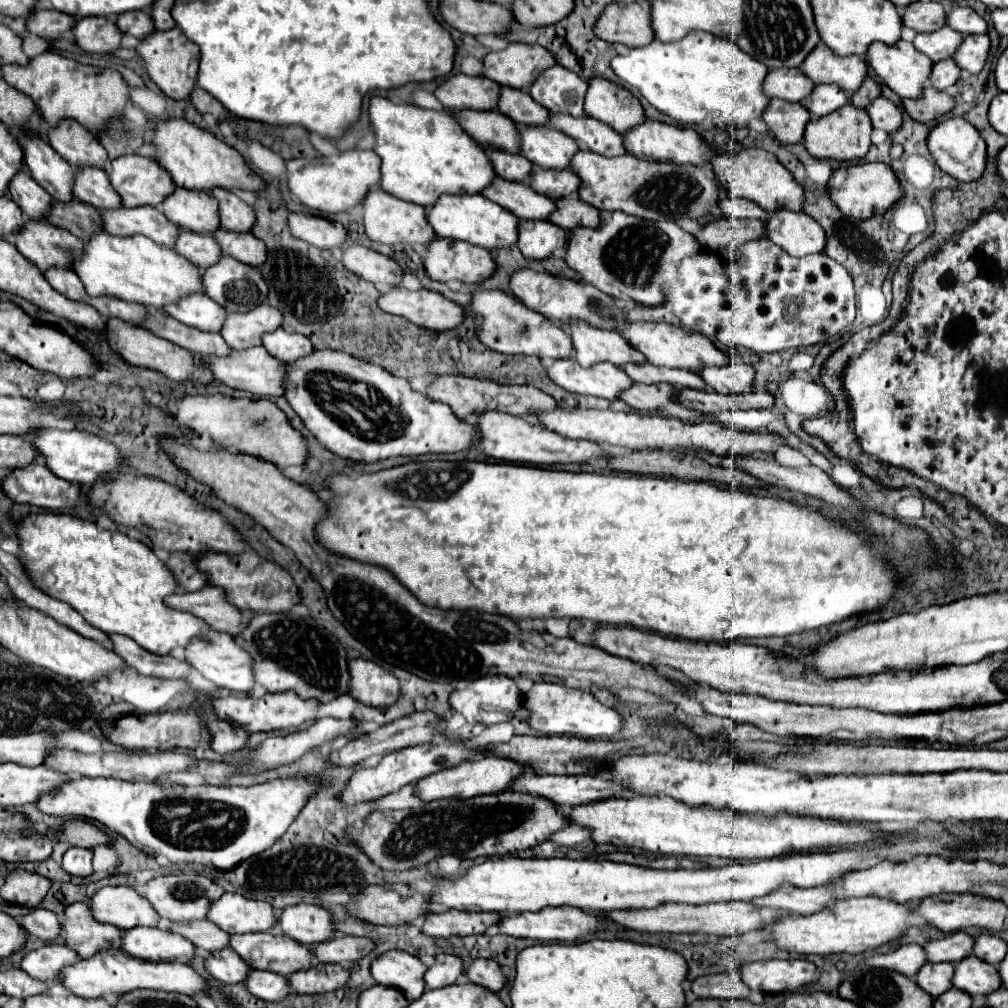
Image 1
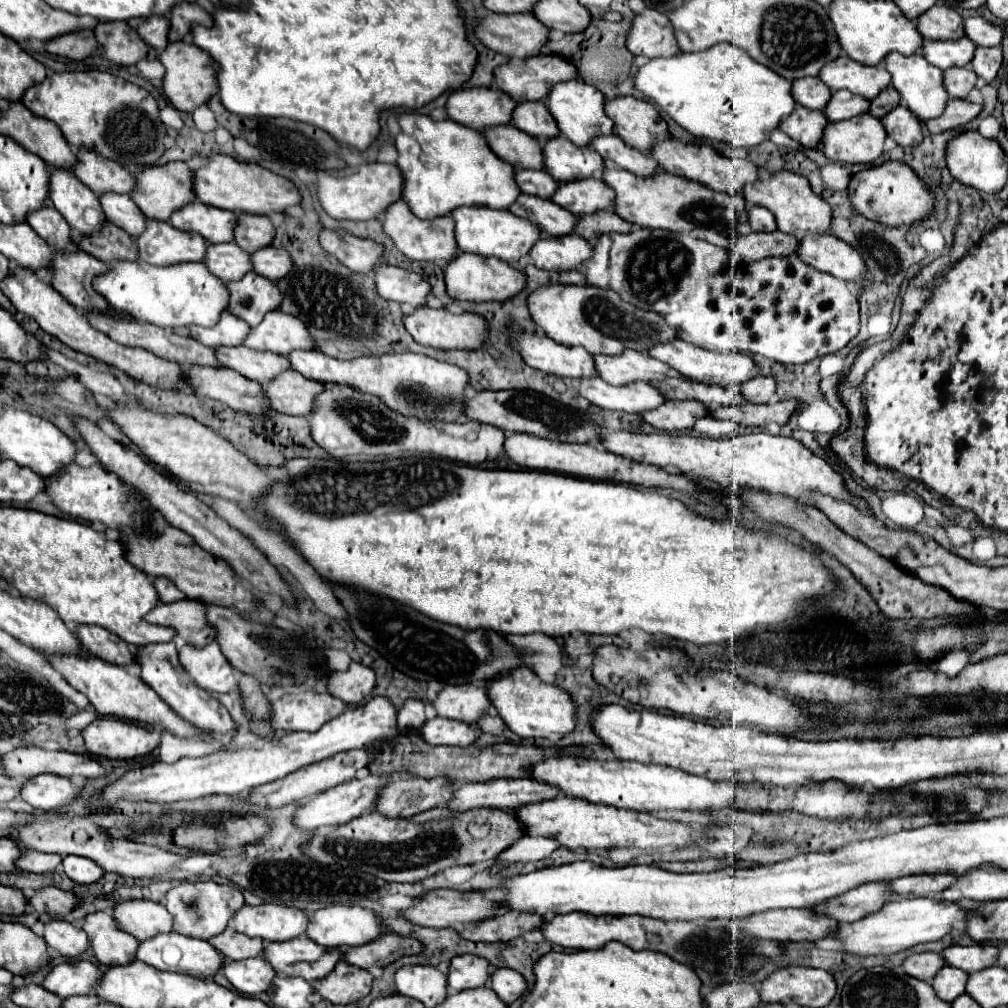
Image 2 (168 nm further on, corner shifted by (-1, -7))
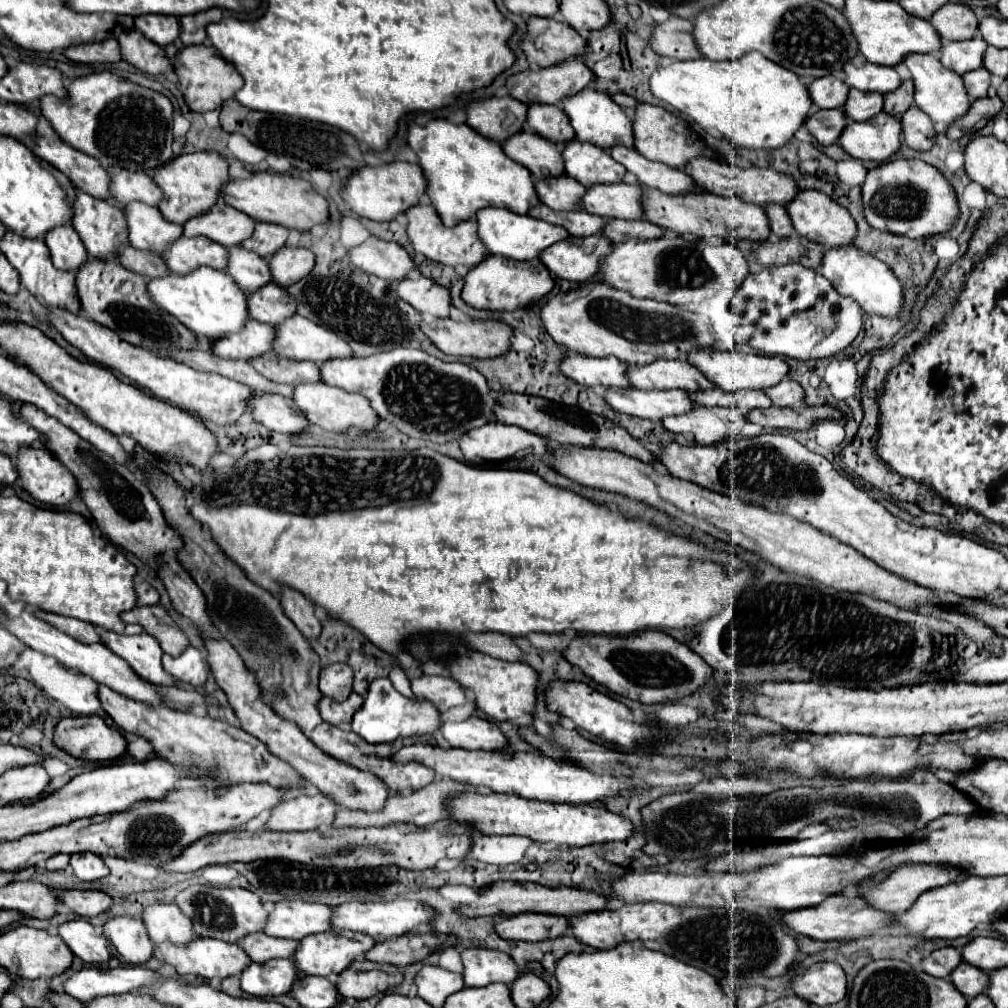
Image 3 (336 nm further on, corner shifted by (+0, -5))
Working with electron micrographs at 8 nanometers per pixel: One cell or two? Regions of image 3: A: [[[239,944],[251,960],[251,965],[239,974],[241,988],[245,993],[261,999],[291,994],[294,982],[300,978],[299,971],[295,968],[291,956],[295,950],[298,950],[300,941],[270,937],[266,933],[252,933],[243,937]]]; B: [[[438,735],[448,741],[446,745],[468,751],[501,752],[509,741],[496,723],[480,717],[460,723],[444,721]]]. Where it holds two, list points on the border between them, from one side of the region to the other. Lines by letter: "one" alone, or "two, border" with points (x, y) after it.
A: two, border (290, 958), (277, 957), (269, 958), (263, 962), (251, 962)
B: one

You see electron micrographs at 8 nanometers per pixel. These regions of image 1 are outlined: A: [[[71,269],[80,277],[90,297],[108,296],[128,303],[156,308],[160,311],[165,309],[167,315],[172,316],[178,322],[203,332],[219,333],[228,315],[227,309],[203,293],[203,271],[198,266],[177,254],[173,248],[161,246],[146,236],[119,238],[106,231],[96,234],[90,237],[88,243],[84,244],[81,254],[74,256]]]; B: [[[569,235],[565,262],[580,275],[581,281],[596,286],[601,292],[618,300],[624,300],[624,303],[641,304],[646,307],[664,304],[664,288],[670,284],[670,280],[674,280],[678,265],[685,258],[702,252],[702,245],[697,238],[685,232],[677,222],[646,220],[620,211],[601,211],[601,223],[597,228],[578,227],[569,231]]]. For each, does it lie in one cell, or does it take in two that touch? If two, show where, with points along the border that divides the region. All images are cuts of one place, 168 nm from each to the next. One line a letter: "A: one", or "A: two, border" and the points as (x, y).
A: two, border (202, 293), (194, 292), (186, 295), (181, 300), (168, 304), (165, 308)
B: one

